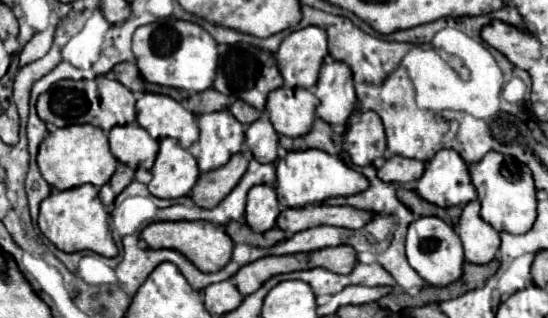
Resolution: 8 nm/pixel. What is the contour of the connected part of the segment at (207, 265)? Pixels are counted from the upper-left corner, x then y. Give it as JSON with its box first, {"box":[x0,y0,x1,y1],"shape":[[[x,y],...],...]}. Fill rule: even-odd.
{"box":[142,220,234,272],"shape":[[[196,220],[196,222],[152,222],[142,230],[142,240],[150,248],[170,248],[170,250],[182,252],[202,272],[218,272],[220,268],[224,268],[230,262],[232,248],[234,248],[230,236],[224,232],[222,226],[214,226],[212,222],[204,222],[204,220]]]}

